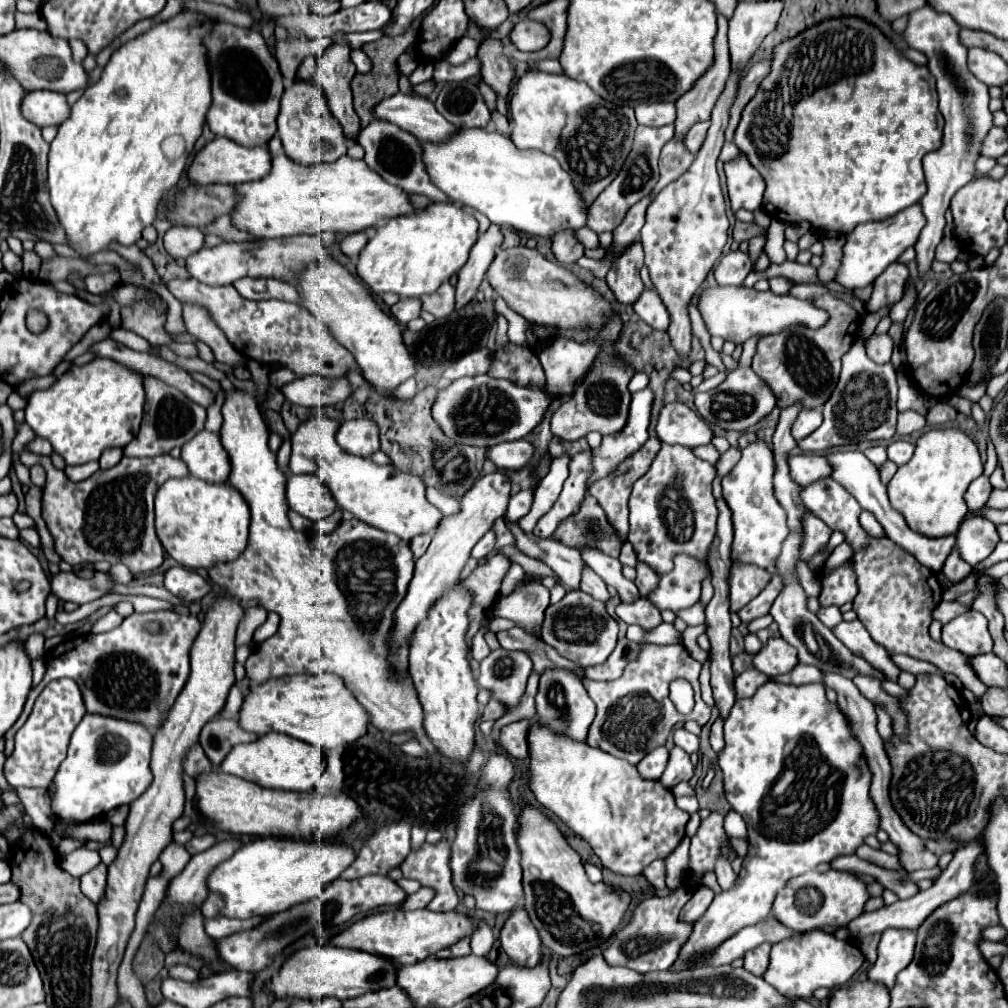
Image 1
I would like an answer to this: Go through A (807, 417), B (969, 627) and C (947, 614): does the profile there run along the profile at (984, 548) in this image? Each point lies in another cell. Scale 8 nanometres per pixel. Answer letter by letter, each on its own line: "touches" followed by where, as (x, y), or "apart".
A: apart
B: apart
C: apart

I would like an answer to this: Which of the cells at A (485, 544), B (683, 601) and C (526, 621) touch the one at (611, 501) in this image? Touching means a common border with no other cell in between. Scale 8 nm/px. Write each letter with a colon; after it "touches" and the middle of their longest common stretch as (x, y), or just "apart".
A: apart
B: apart
C: apart

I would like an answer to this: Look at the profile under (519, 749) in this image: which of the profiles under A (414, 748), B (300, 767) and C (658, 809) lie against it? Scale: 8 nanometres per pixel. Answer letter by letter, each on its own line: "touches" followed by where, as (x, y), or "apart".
A: apart
B: apart
C: touches (527, 739)

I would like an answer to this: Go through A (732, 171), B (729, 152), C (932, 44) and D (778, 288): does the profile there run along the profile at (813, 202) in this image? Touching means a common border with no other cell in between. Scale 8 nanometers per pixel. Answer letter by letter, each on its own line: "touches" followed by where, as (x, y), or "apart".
A: touches (758, 173)
B: touches (736, 146)
C: touches (942, 131)
D: apart

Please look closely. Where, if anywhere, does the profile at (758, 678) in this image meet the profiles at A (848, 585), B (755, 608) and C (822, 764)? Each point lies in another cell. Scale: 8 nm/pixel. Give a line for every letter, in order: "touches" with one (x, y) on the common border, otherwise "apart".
A: apart
B: apart
C: touches (754, 692)

